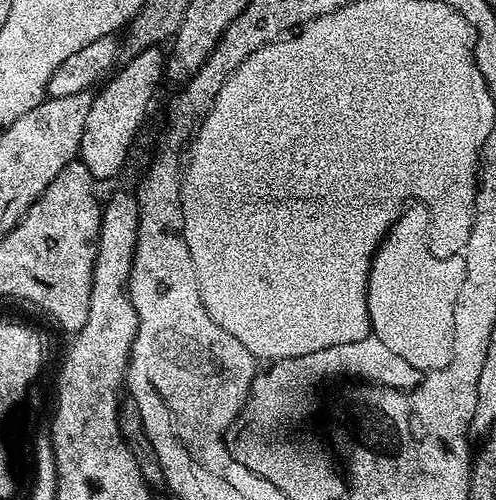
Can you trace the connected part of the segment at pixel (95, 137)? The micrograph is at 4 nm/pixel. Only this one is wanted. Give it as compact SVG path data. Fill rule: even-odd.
M161 47L135 52L126 65L123 63L94 92L92 110L88 110L88 119L84 121L84 134L80 138L78 156L82 164L88 166L95 181L110 180L125 166L126 159L130 156L130 147L133 146L134 139L150 112L150 103L158 92L158 83L163 83L166 57L167 53Z

